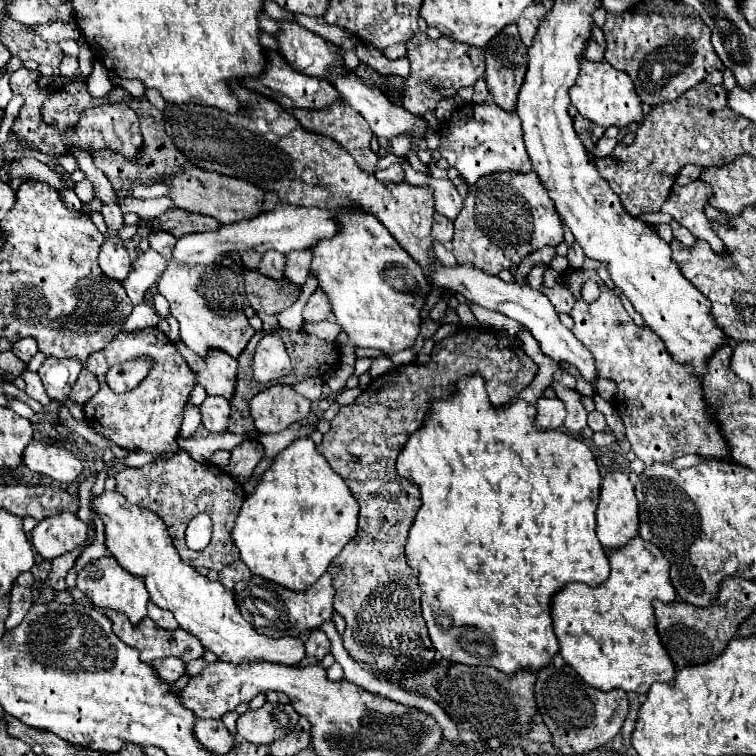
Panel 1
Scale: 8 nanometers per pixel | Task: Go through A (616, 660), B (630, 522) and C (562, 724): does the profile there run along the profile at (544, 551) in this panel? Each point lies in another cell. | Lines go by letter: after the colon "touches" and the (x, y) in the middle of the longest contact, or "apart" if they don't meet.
A: touches (565, 586)
B: touches (595, 516)
C: touches (542, 667)

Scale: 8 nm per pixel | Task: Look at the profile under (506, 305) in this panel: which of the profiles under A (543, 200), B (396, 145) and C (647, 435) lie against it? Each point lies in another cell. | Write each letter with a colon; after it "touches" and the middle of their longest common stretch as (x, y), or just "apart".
A: touches (478, 269)
B: apart
C: touches (589, 350)

